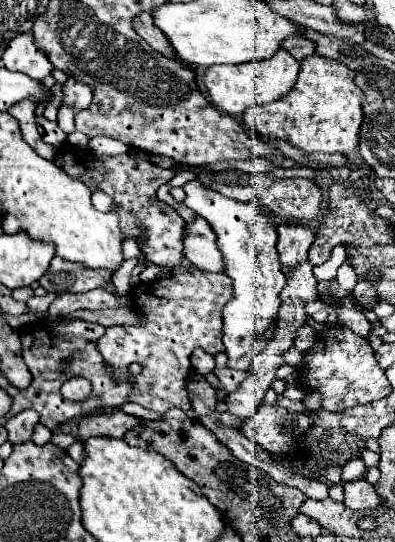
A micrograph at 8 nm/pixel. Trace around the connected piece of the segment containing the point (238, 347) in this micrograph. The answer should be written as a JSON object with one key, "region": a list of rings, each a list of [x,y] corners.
{"region":[[[198,177],[188,181],[182,189],[186,191],[184,205],[198,217],[206,219],[216,233],[216,243],[224,259],[224,273],[232,279],[234,293],[222,309],[224,345],[230,359],[240,359],[250,353],[252,345],[258,343],[272,325],[272,317],[280,307],[280,289],[286,283],[276,251],[278,233],[274,219],[262,213],[258,201],[242,203],[228,199],[212,187],[206,187]]]}

